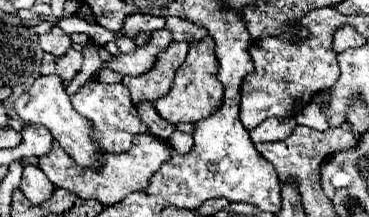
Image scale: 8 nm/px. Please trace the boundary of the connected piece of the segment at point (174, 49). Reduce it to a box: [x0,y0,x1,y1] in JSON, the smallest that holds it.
[96,42,190,102]

